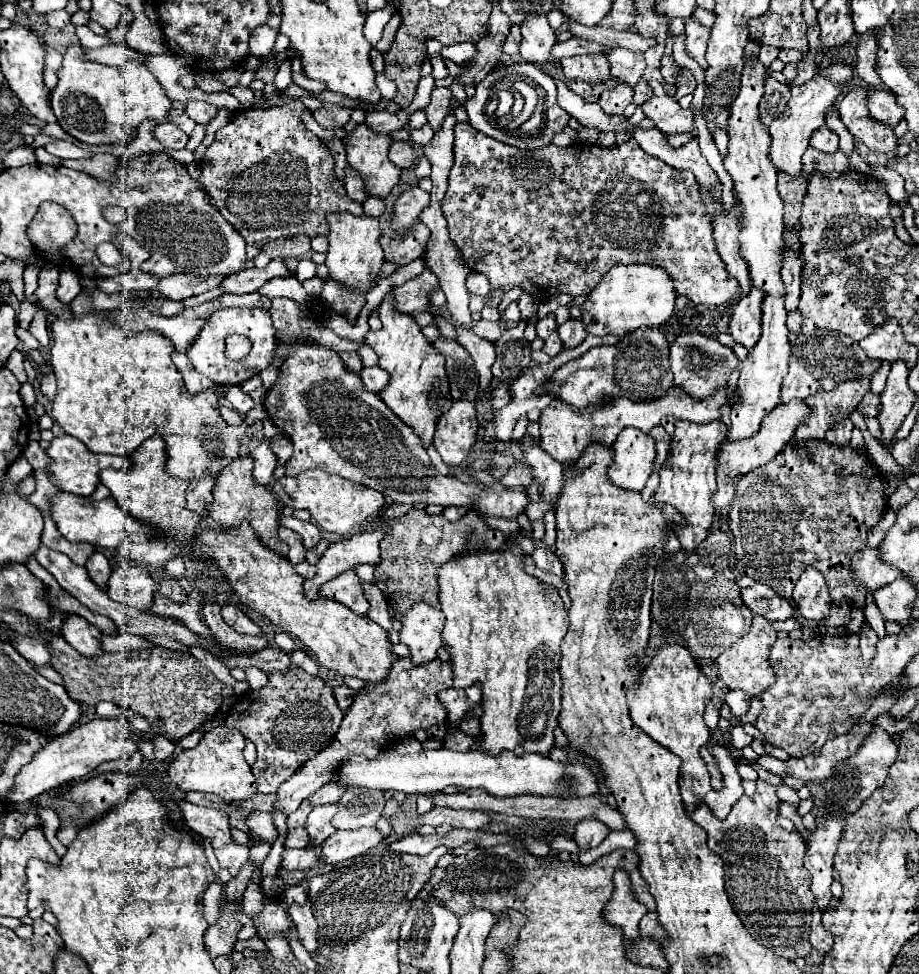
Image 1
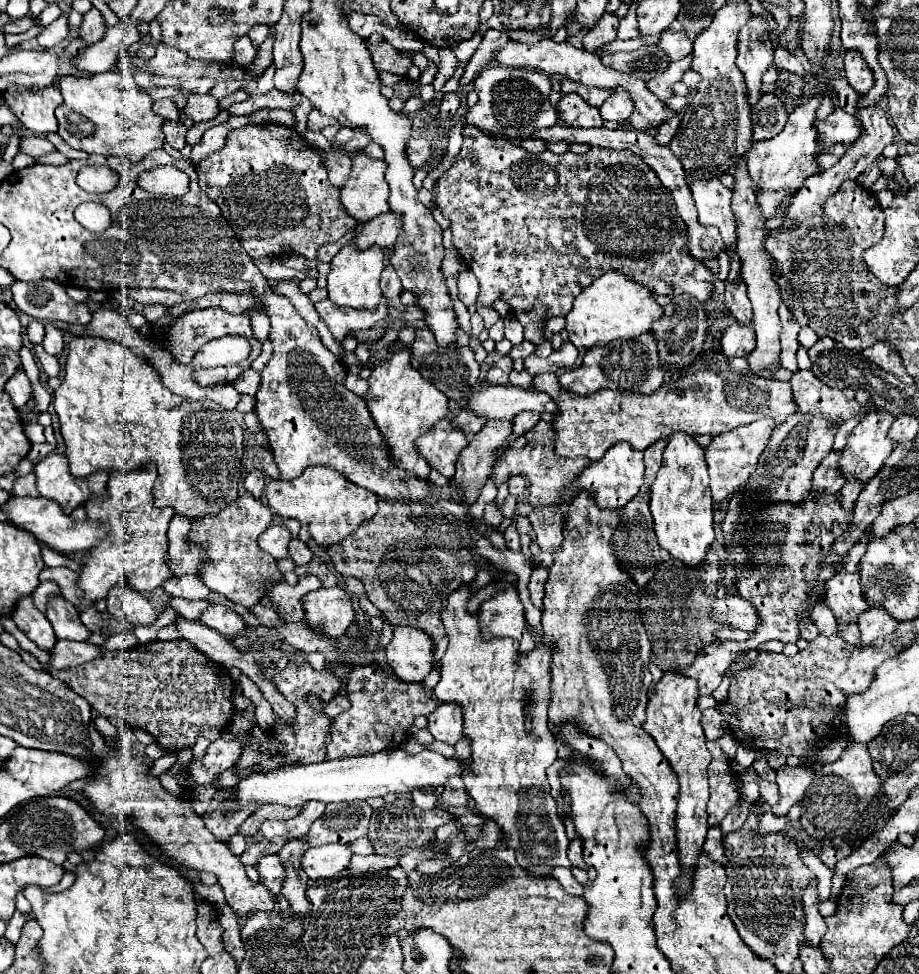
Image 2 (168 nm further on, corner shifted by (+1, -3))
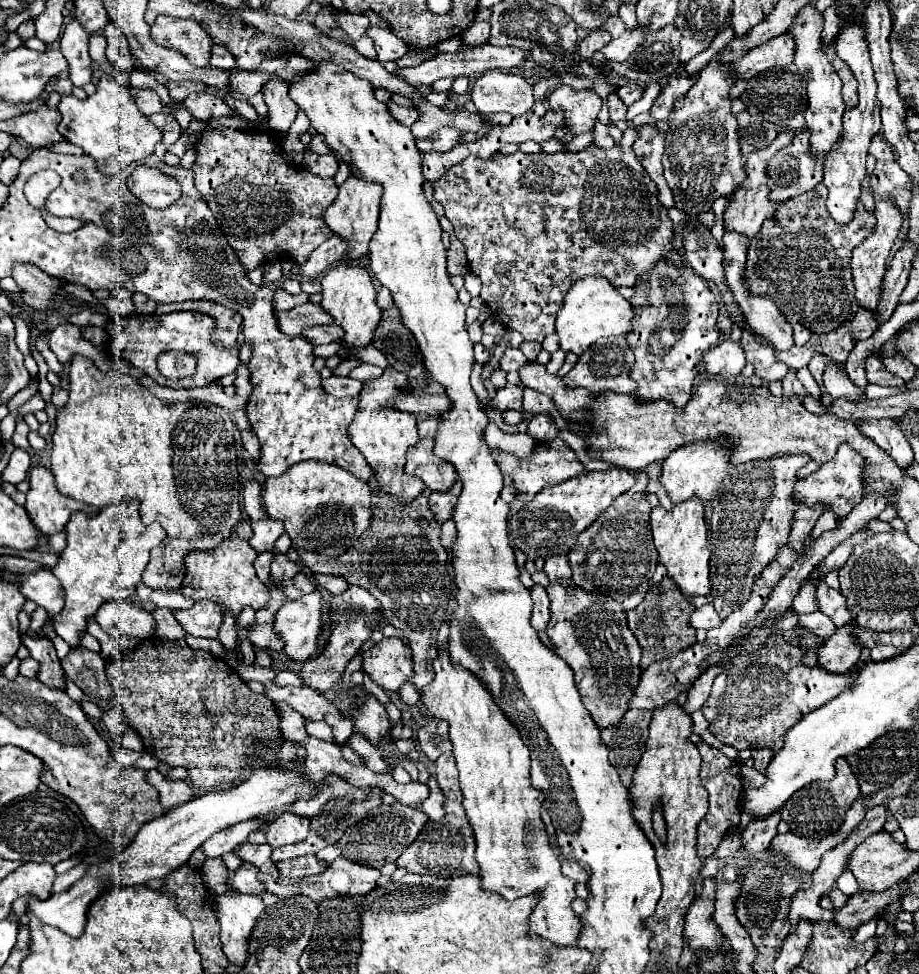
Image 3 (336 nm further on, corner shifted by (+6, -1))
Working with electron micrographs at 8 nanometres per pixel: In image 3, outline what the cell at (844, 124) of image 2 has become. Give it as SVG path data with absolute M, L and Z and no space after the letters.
M808 129L796 133L792 143L768 161L766 173L770 197L776 205L822 183L822 169L812 169L812 157L808 157Z

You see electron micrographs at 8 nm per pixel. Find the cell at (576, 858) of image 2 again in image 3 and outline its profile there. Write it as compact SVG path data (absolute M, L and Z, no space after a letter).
M572 861L562 863L562 873L564 873L568 879L576 881L576 883L584 883L584 885L586 885L586 881L588 881L588 873L586 873L584 869L580 869L580 867L578 867L576 863L572 863Z

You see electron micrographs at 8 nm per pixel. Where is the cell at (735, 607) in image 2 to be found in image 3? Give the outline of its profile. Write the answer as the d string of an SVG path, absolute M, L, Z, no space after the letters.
M706 603L704 607L696 609L688 619L688 625L694 629L712 629L712 627L718 627L720 623L722 621L720 617L716 617L716 609L712 603Z

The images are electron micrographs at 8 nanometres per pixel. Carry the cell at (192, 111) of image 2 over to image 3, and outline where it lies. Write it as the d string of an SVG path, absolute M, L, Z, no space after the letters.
M192 93L184 101L184 107L196 117L196 119L216 119L216 117L238 117L238 111L230 107L224 99L212 93Z

